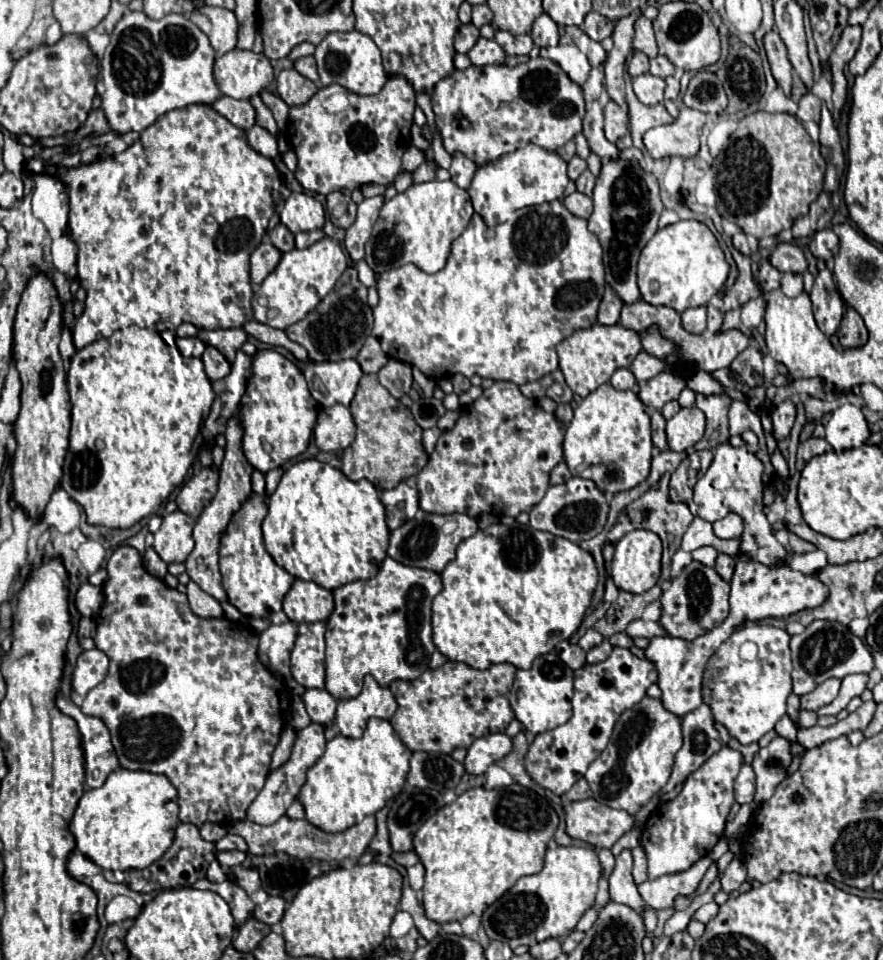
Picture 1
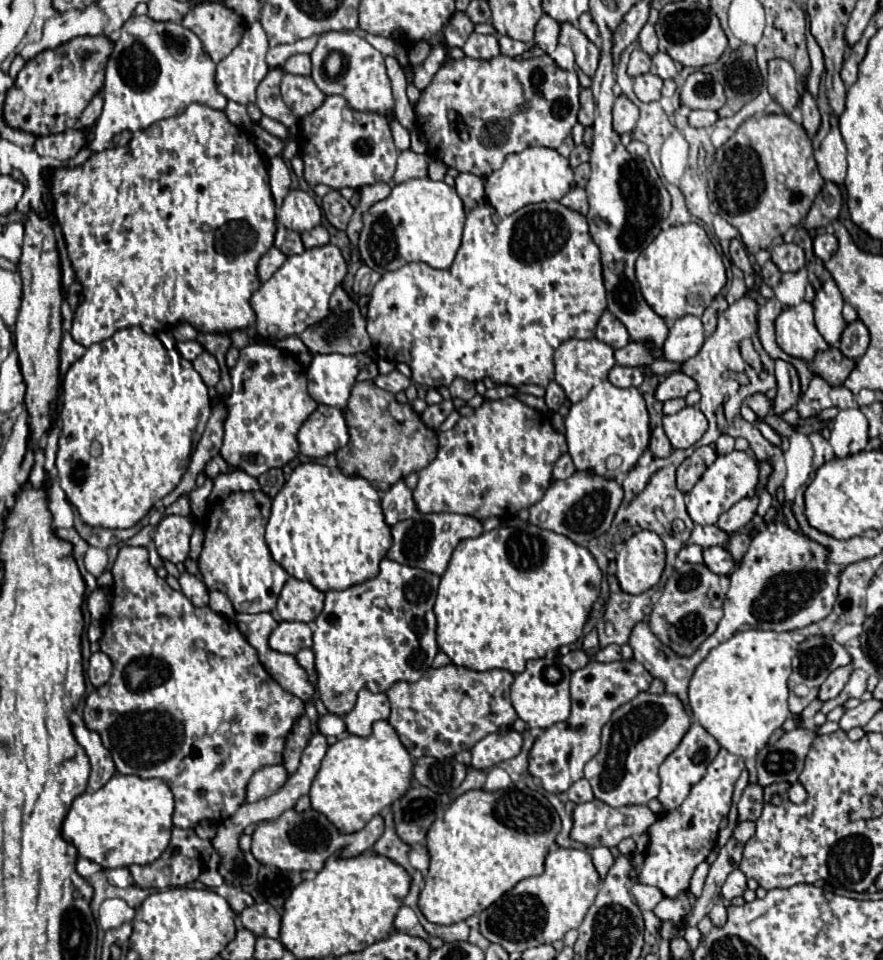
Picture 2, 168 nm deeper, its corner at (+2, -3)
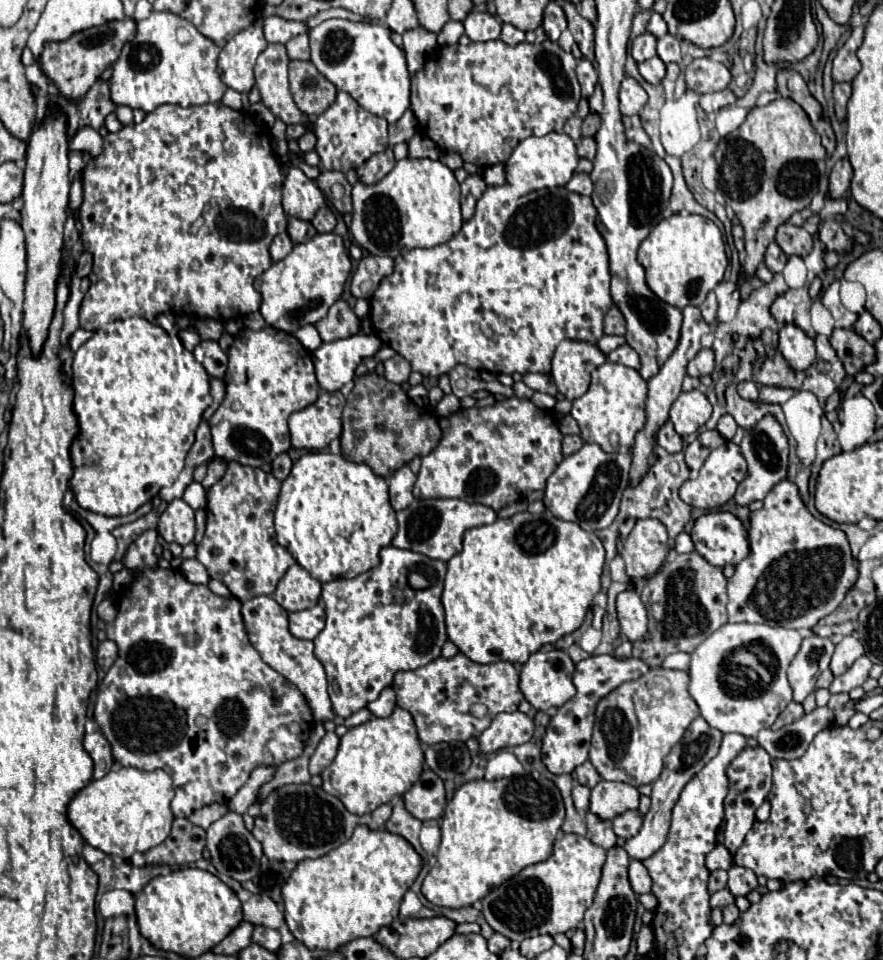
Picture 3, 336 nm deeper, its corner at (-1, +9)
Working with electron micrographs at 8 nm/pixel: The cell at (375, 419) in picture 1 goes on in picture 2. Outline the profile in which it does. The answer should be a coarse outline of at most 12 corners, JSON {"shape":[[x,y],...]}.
{"shape":[[371,380],[343,410],[343,474],[377,490],[435,460],[437,434]]}

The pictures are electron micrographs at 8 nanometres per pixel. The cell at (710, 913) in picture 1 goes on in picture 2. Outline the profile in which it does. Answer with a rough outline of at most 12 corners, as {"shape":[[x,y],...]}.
{"shape":[[715,904],[709,918],[715,926],[723,926],[727,910],[723,904]]}

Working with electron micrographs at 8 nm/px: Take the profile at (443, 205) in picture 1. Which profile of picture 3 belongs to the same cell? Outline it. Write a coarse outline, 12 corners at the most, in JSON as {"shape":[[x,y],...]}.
{"shape":[[398,160],[352,188],[354,240],[376,256],[462,228],[440,160]]}

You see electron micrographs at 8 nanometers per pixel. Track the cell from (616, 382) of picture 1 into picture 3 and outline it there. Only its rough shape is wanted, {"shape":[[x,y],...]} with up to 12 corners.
{"shape":[[622,344],[608,356],[610,362],[640,368],[638,354]]}

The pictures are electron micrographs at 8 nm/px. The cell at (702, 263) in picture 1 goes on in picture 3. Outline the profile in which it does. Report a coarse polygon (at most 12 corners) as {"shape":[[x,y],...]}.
{"shape":[[704,216],[660,220],[638,248],[648,288],[700,306],[724,278],[722,232]]}

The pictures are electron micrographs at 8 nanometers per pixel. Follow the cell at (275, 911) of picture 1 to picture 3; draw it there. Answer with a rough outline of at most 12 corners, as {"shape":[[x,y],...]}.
{"shape":[[254,894],[244,904],[244,920],[280,928],[284,914],[268,894]]}

